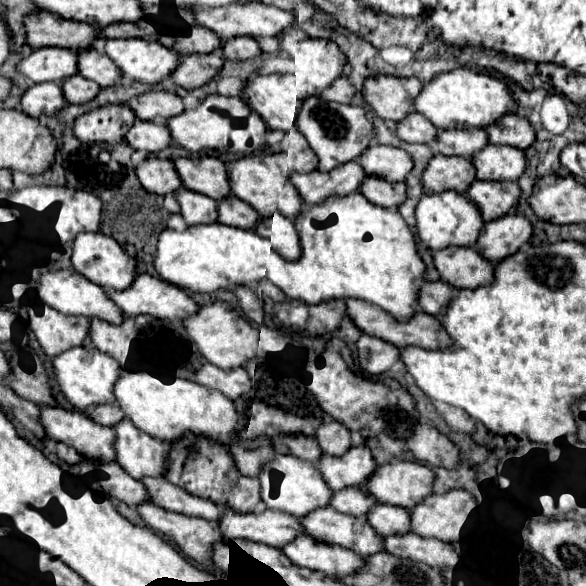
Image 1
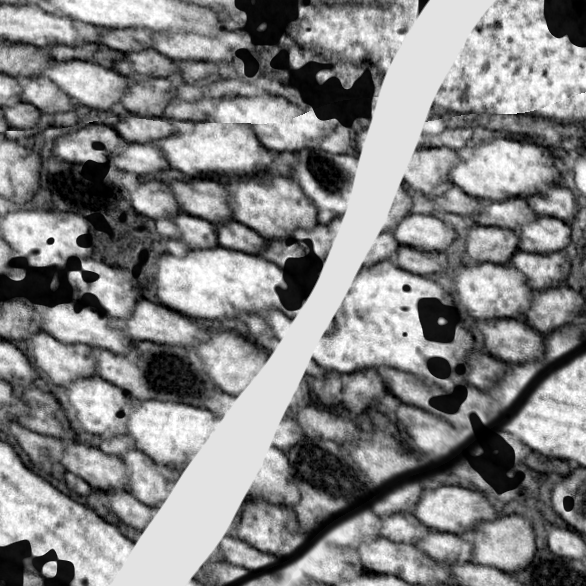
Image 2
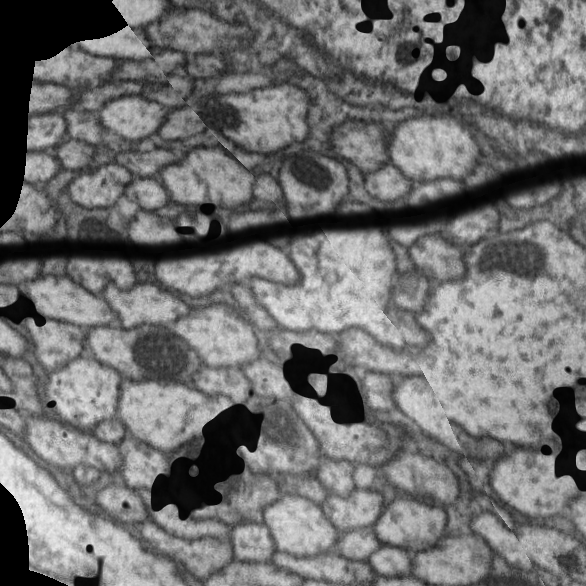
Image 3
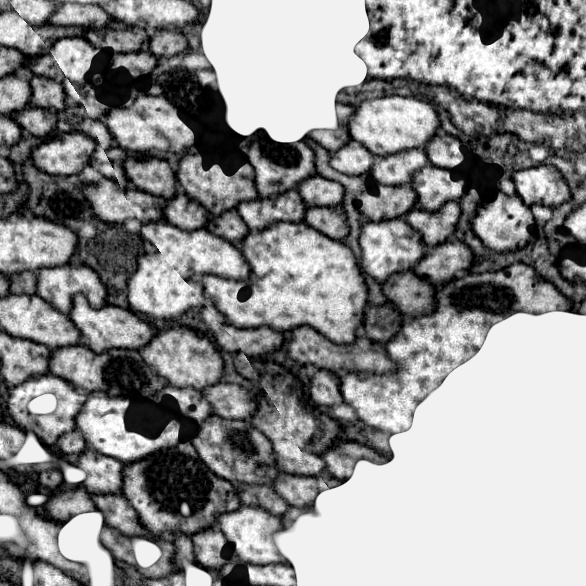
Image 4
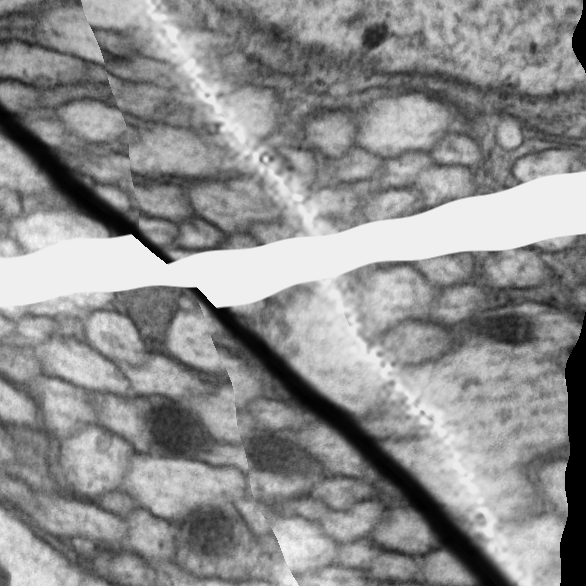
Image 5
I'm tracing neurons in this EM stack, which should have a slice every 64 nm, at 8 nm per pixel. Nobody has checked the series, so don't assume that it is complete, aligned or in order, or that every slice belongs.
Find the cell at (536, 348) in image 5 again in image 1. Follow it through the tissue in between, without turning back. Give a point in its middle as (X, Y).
(555, 326)

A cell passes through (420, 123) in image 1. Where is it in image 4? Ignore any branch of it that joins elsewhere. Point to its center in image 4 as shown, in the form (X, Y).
(352, 159)

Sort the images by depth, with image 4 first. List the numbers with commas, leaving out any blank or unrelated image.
4, 3, 5, 1, 2

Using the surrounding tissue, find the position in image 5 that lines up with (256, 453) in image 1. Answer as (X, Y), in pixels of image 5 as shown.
(275, 556)

